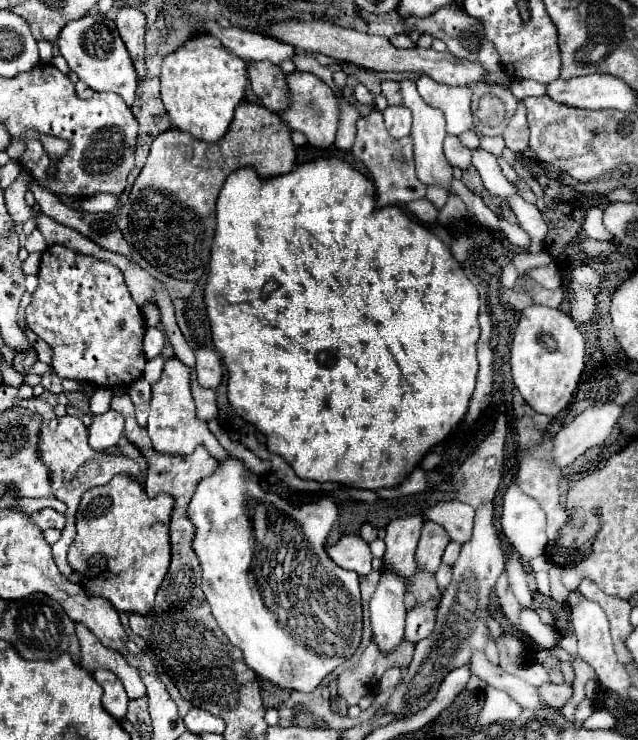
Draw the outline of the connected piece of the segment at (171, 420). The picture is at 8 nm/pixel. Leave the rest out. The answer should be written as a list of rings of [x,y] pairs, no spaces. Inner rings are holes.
[[[176,356],[168,358],[164,366],[162,378],[152,386],[152,402],[150,402],[150,416],[148,416],[148,434],[152,438],[152,448],[158,450],[160,454],[170,454],[170,456],[184,456],[192,454],[196,446],[206,446],[206,450],[218,458],[226,458],[226,450],[220,446],[220,442],[212,436],[208,430],[206,422],[196,418],[196,406],[190,390],[190,368],[184,366]]]

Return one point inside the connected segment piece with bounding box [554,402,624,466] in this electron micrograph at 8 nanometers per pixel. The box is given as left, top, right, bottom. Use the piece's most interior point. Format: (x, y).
(593, 426)

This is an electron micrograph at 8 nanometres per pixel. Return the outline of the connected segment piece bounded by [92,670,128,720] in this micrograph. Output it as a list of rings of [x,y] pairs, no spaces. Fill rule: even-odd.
[[[96,670],[92,672],[94,680],[104,688],[102,694],[102,706],[118,720],[124,718],[126,708],[128,708],[128,696],[126,690],[122,686],[122,682],[116,678],[116,674],[112,674],[110,670]]]

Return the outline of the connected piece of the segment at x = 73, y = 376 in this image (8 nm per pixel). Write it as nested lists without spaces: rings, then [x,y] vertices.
[[[54,244],[42,252],[38,270],[38,288],[32,294],[32,304],[26,308],[26,324],[52,348],[52,368],[60,378],[88,382],[98,388],[130,386],[144,372],[142,338],[146,332],[144,316],[132,300],[122,272],[102,260],[78,254],[66,246]]]

